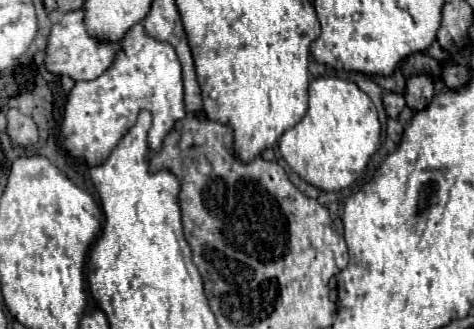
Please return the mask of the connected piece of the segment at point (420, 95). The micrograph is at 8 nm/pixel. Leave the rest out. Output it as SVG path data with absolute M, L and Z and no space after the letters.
M411 75L407 81L405 101L413 111L425 109L435 95L435 85L431 75Z

